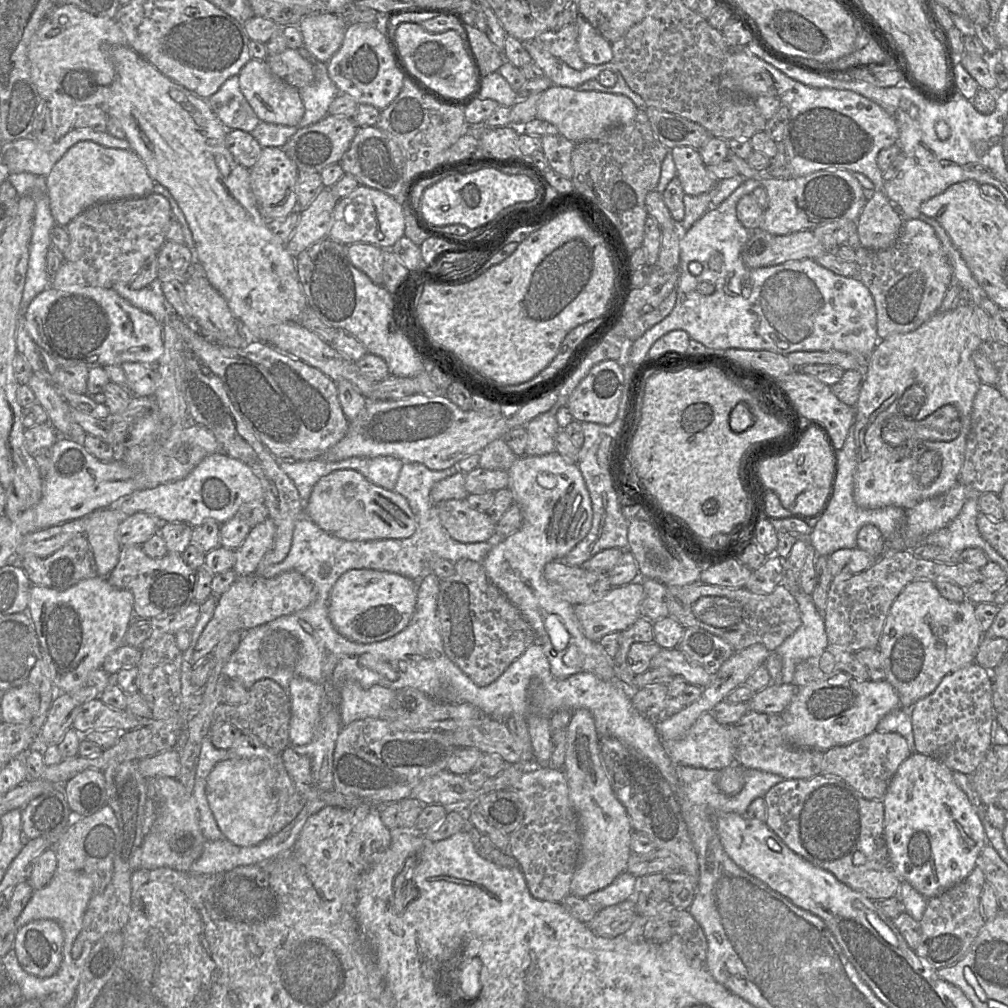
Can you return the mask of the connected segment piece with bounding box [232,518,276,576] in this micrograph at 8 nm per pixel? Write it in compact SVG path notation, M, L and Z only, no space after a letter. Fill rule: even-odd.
M270 518L252 527L243 544L234 550L236 562L232 570L238 576L256 574L259 564L273 546L275 533L276 525Z

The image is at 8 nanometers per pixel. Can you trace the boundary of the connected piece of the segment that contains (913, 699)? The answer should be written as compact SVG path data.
M933 580L913 581L895 599L887 615L878 650L886 672L886 681L899 694L901 708L910 710L918 700L931 694L946 675L975 662L979 645L985 636L975 614L975 605L968 599L963 602L946 599Z

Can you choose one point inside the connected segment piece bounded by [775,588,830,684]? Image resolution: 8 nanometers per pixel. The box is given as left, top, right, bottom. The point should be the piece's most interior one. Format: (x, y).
(810, 639)

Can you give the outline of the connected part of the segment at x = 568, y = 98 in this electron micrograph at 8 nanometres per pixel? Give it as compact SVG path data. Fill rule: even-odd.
M552 85L541 94L537 117L557 127L566 139L580 143L595 140L615 125L629 124L638 112L627 96L599 91L579 91L577 88Z

